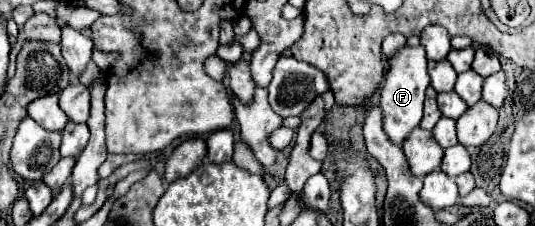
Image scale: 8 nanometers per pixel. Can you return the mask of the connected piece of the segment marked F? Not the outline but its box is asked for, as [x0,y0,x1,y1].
[379,47,429,145]

